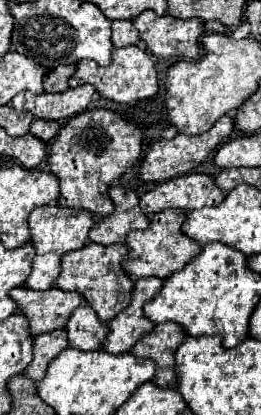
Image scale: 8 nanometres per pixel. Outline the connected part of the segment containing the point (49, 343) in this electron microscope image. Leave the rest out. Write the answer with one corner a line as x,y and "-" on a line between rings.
55,329
51,333
43,333
33,339
33,361
27,365
25,375
31,381
41,381
45,369
53,357
57,357
67,347
67,331

